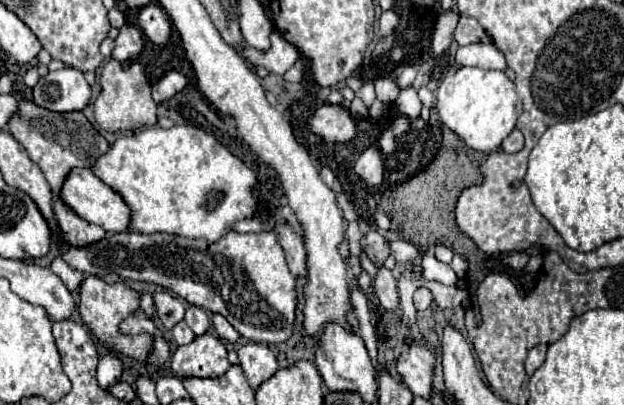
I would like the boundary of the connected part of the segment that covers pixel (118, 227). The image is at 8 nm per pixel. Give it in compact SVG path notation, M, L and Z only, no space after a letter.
M74 169L64 181L62 199L82 219L86 219L88 223L96 223L106 231L116 233L116 231L128 231L128 227L130 227L130 217L132 217L130 207L124 203L122 195L118 195L118 191L114 191L110 185L102 183L92 173L92 169Z

